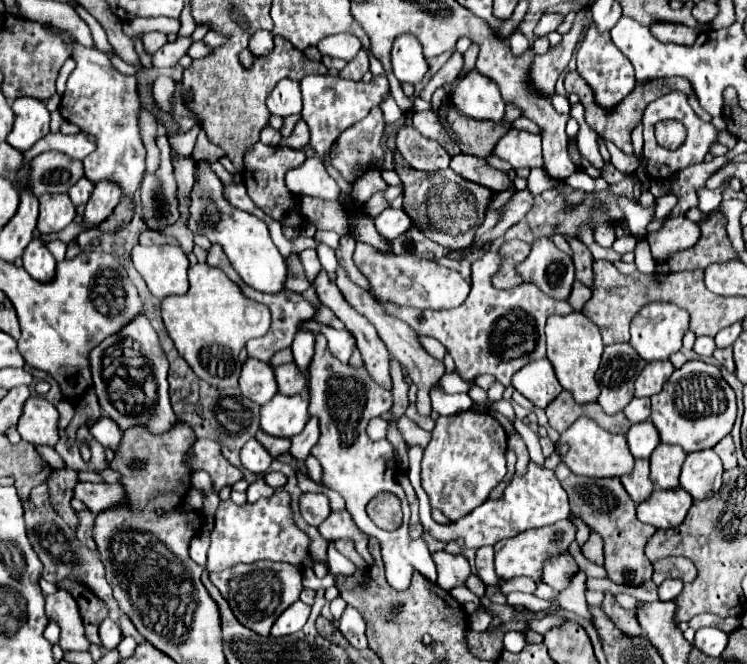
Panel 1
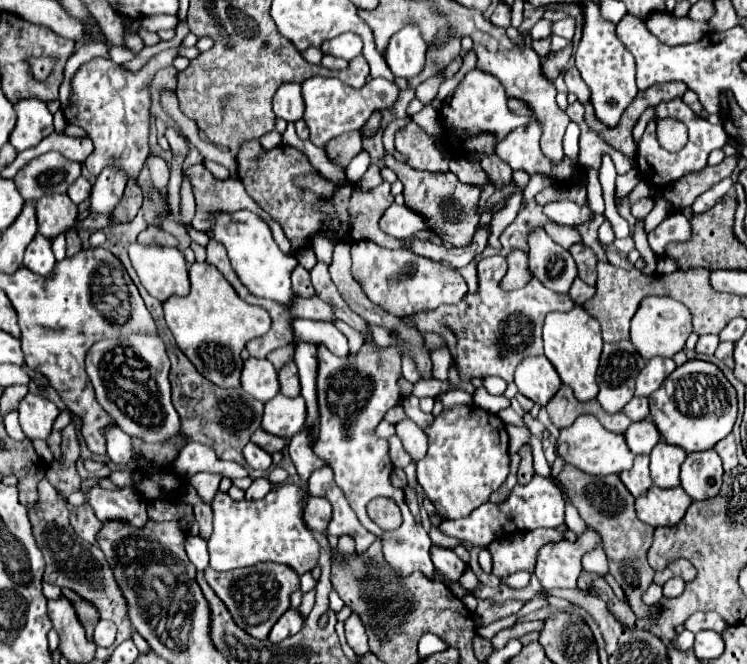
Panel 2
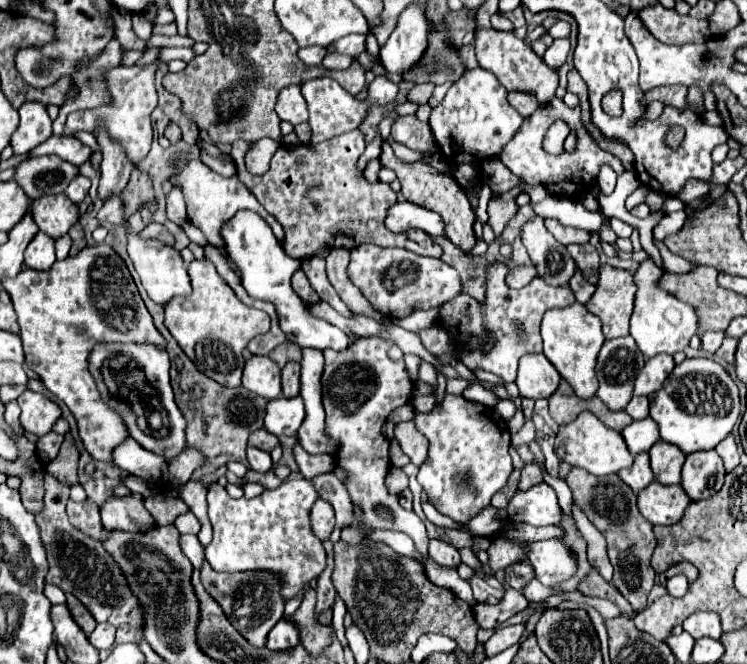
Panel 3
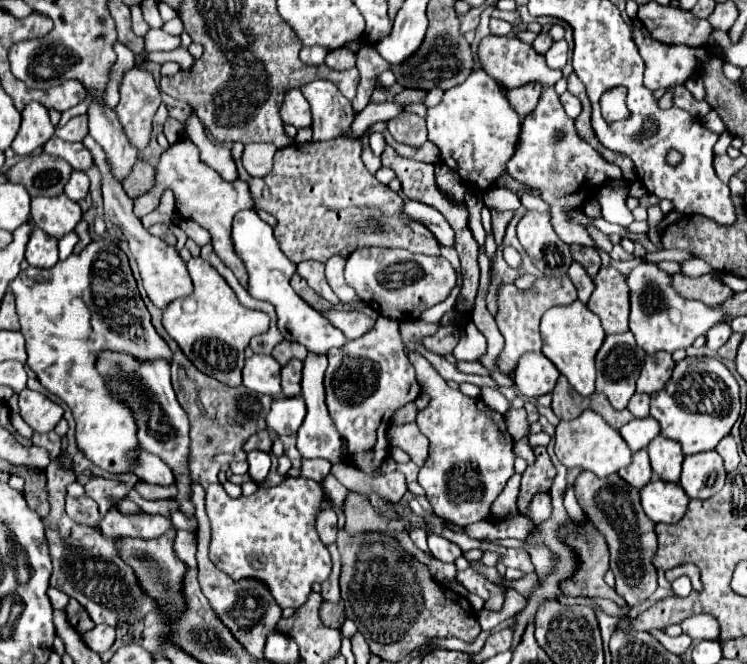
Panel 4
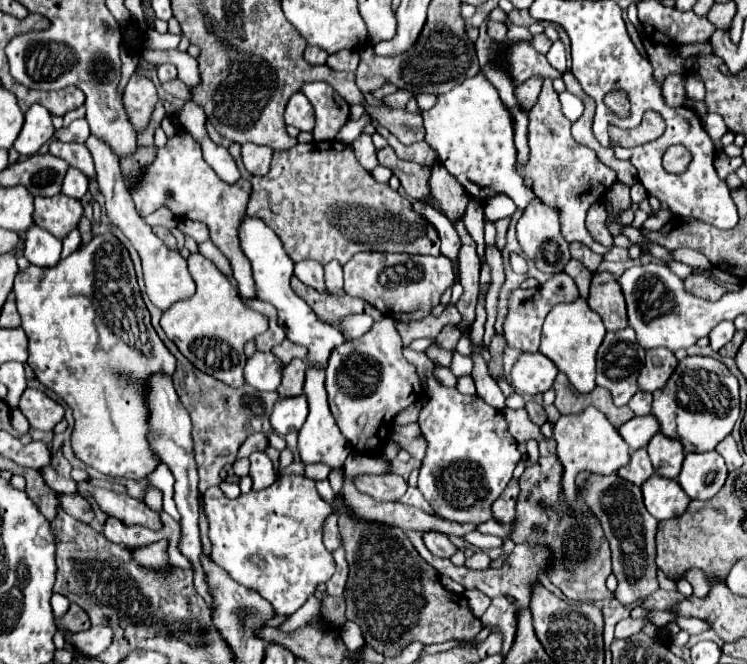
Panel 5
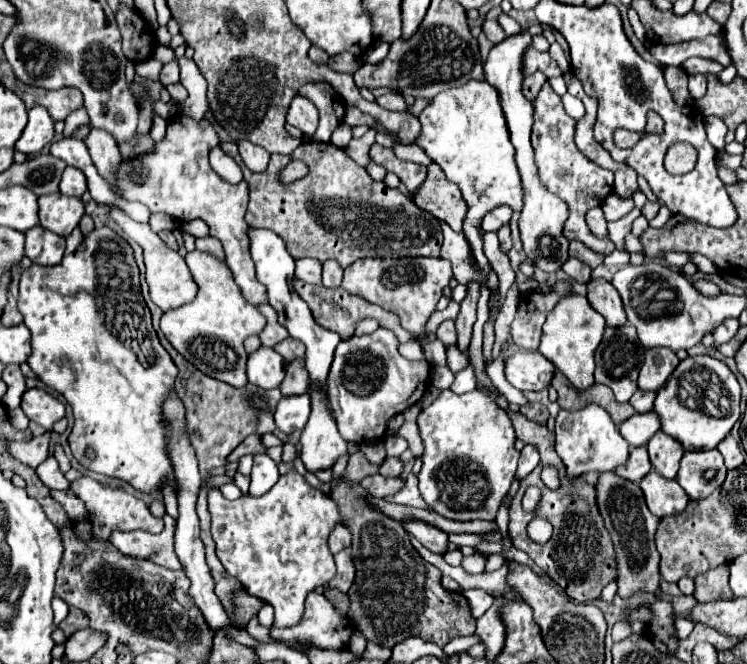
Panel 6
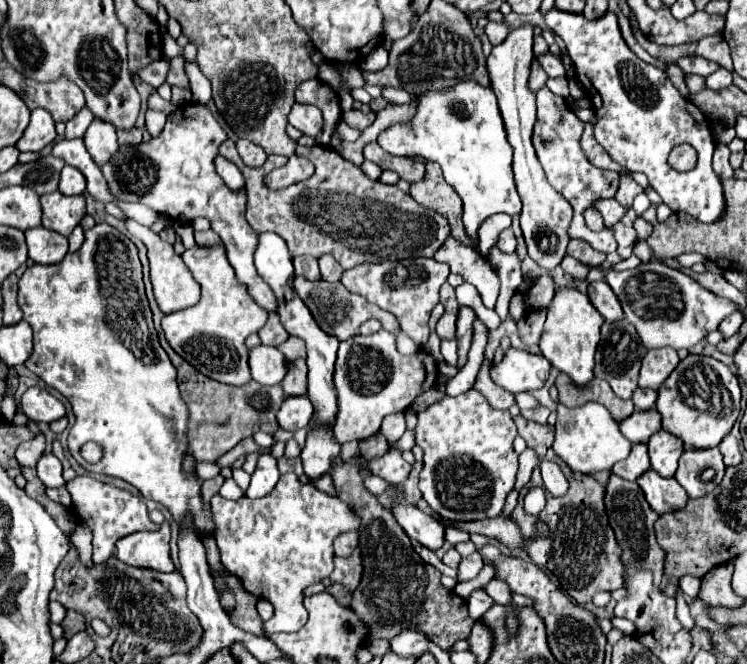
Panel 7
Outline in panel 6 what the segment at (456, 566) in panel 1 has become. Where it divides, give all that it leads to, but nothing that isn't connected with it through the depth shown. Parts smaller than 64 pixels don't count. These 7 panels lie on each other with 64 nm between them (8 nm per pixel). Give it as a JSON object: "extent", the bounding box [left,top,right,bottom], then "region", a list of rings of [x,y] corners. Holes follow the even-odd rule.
{"extent":[402,520,448,554],"region":[[[404,520],[402,522],[404,530],[408,534],[412,534],[416,540],[420,540],[428,550],[436,552],[436,554],[442,554],[446,552],[446,546],[448,546],[448,536],[446,532],[442,532],[440,528],[432,526],[432,524],[426,524],[422,520]]]}

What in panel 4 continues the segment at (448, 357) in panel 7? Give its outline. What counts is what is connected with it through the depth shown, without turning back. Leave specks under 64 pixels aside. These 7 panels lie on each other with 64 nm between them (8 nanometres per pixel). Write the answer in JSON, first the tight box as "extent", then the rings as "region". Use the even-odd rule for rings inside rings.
{"extent":[456,362,488,376],"region":[[[456,362],[456,370],[464,372],[464,374],[480,374],[480,376],[488,376],[488,370],[480,364],[480,362]]]}

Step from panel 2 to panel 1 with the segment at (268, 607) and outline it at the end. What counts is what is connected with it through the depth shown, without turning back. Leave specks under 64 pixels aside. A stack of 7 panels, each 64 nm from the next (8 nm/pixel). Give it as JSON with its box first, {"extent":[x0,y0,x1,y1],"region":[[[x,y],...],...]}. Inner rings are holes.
{"extent":[210,562,302,636],"region":[[[254,562],[238,564],[224,572],[210,574],[210,582],[220,590],[222,598],[230,604],[236,620],[260,636],[268,636],[276,618],[298,600],[302,592],[302,570],[292,564]]]}

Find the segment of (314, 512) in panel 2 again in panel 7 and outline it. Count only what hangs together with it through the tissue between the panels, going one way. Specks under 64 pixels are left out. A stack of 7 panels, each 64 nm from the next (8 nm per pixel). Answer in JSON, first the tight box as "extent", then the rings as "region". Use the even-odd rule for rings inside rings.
{"extent":[334,532,358,558],"region":[[[346,532],[338,536],[338,540],[334,542],[334,552],[336,556],[342,558],[348,558],[356,548],[358,548],[358,532]]]}

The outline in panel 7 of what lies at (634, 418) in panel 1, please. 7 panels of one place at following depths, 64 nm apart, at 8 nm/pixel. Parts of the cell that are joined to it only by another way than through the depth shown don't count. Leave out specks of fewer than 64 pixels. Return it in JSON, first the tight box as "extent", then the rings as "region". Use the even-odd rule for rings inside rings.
{"extent":[632,388,656,410],"region":[[[636,388],[636,390],[634,390],[634,396],[632,396],[632,402],[636,404],[636,408],[638,408],[638,410],[654,408],[656,392],[654,392],[654,390],[650,390],[650,388]]]}

